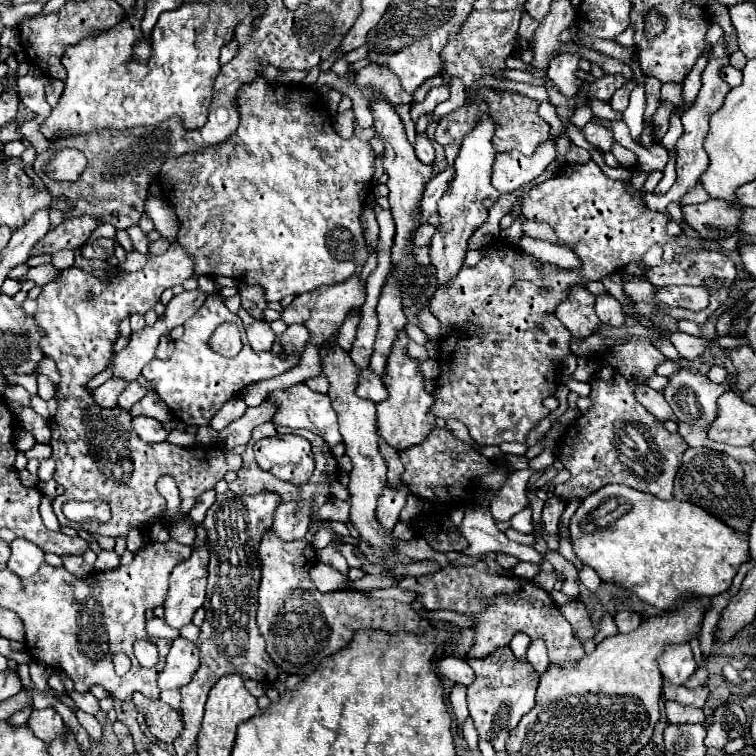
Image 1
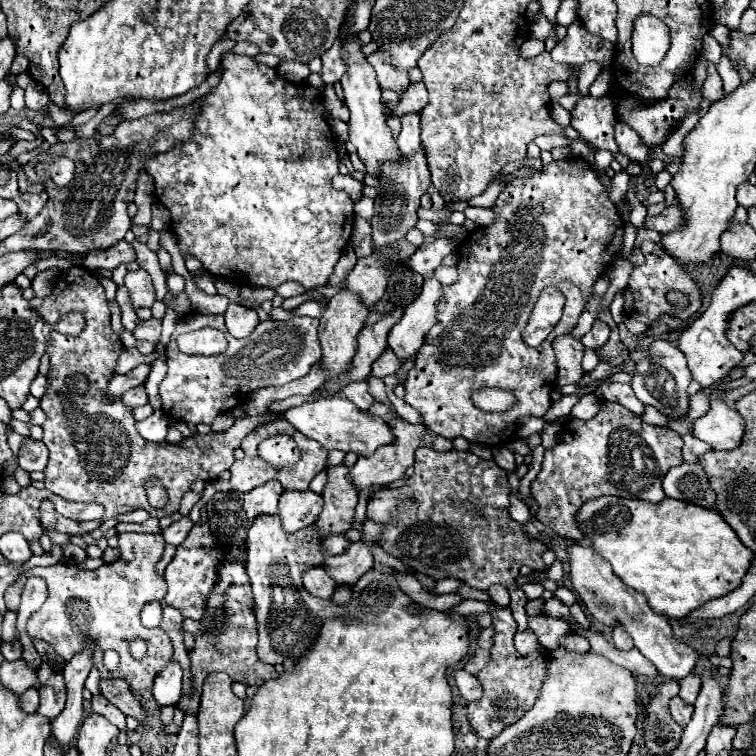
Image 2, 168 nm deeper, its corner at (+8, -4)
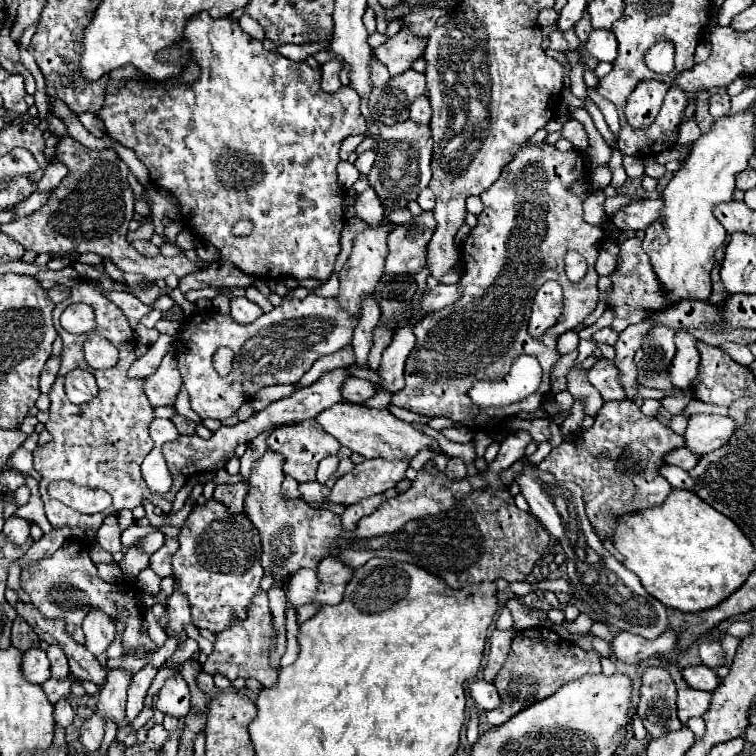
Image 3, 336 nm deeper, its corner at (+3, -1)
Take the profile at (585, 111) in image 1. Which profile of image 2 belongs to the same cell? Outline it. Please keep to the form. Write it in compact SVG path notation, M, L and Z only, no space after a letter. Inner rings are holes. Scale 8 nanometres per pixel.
M590 61L580 65L579 69L581 73L578 79L578 95L582 97L589 93L590 85L594 82L603 67L598 66L598 63L595 61Z

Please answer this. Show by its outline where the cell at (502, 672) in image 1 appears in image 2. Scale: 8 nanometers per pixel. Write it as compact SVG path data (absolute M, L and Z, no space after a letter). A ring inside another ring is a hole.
M496 607L492 611L492 619L494 619L494 647L492 647L492 659L486 665L486 669L482 669L476 677L482 683L484 695L480 701L476 703L468 703L468 721L474 729L474 733L478 737L484 739L494 739L496 735L502 733L504 727L512 725L514 721L518 721L520 717L524 717L524 713L534 705L534 701L540 695L540 687L544 683L544 679L548 677L548 657L550 653L546 649L536 651L536 653L528 653L524 657L520 657L516 653L514 647L514 633L518 629L512 611L508 607Z

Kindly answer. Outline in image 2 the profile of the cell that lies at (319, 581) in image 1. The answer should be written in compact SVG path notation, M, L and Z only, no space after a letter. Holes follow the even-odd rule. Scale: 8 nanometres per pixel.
M312 567L312 569L304 571L302 583L310 595L320 597L320 599L330 599L336 589L336 583L332 583L332 579L328 579L328 575L324 575L322 567Z

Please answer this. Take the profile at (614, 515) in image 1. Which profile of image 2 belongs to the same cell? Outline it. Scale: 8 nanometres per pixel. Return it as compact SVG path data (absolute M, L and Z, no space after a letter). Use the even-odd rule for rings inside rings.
M620 497L592 499L592 503L584 503L580 513L576 513L576 521L584 535L592 539L596 553L612 563L614 573L632 589L646 595L650 607L656 613L664 613L670 619L682 619L706 601L724 597L740 587L742 577L754 559L752 551L736 537L732 527L728 527L728 523L716 511L670 497L658 505Z

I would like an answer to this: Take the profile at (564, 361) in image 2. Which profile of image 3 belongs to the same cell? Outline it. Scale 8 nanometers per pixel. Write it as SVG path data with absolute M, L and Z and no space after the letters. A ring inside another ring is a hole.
M573 362L573 366L567 372L567 390L571 392L573 398L585 400L585 414L587 416L595 416L599 412L599 408L603 406L603 400L601 400L599 392L589 384L587 372L589 370L585 370L583 364Z

